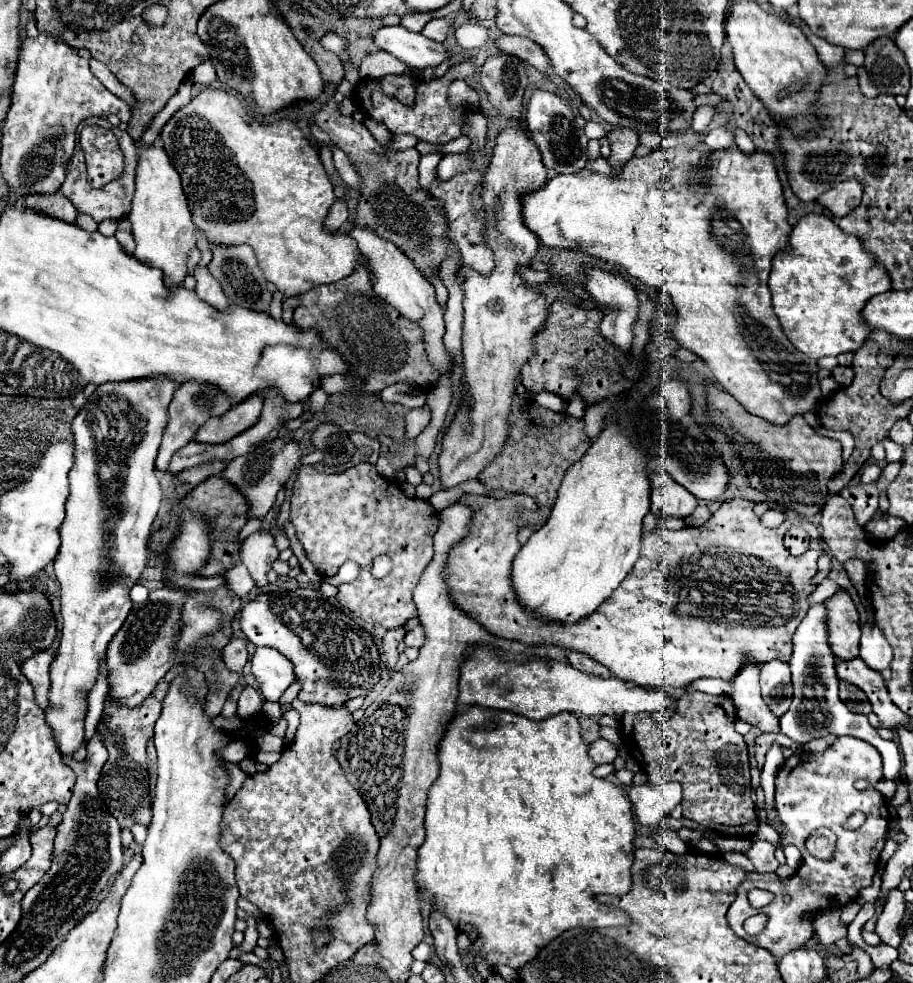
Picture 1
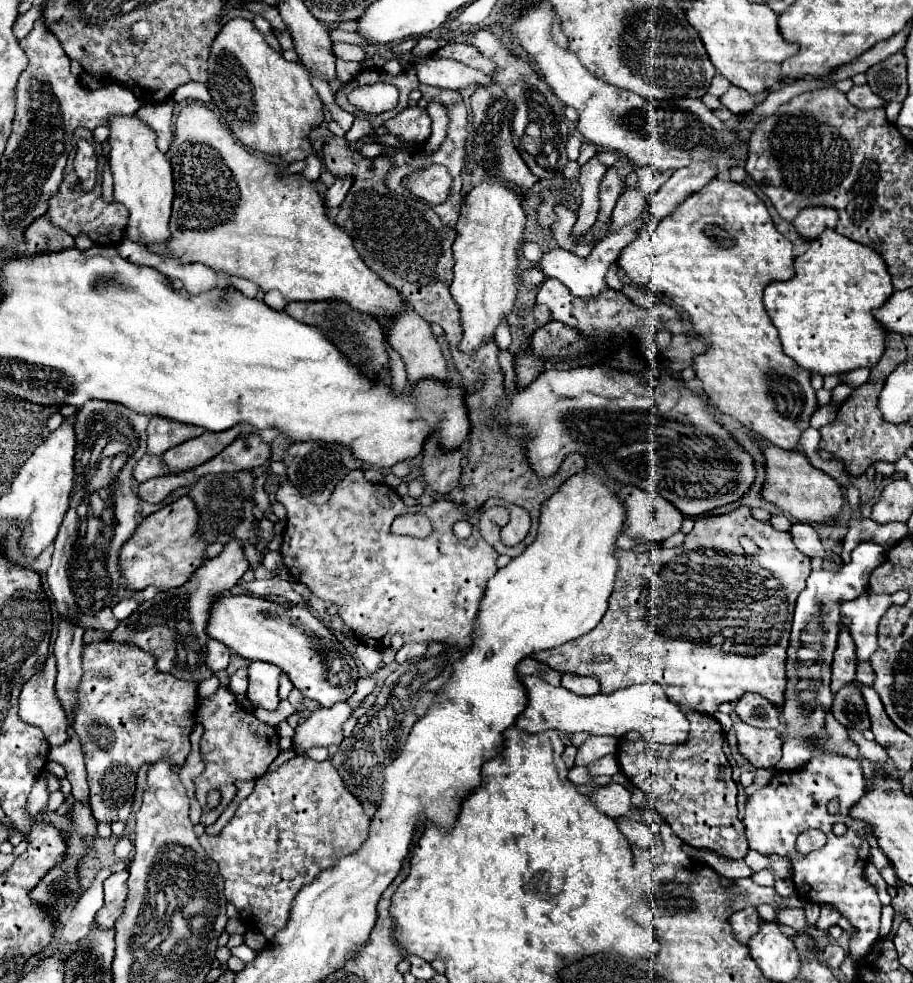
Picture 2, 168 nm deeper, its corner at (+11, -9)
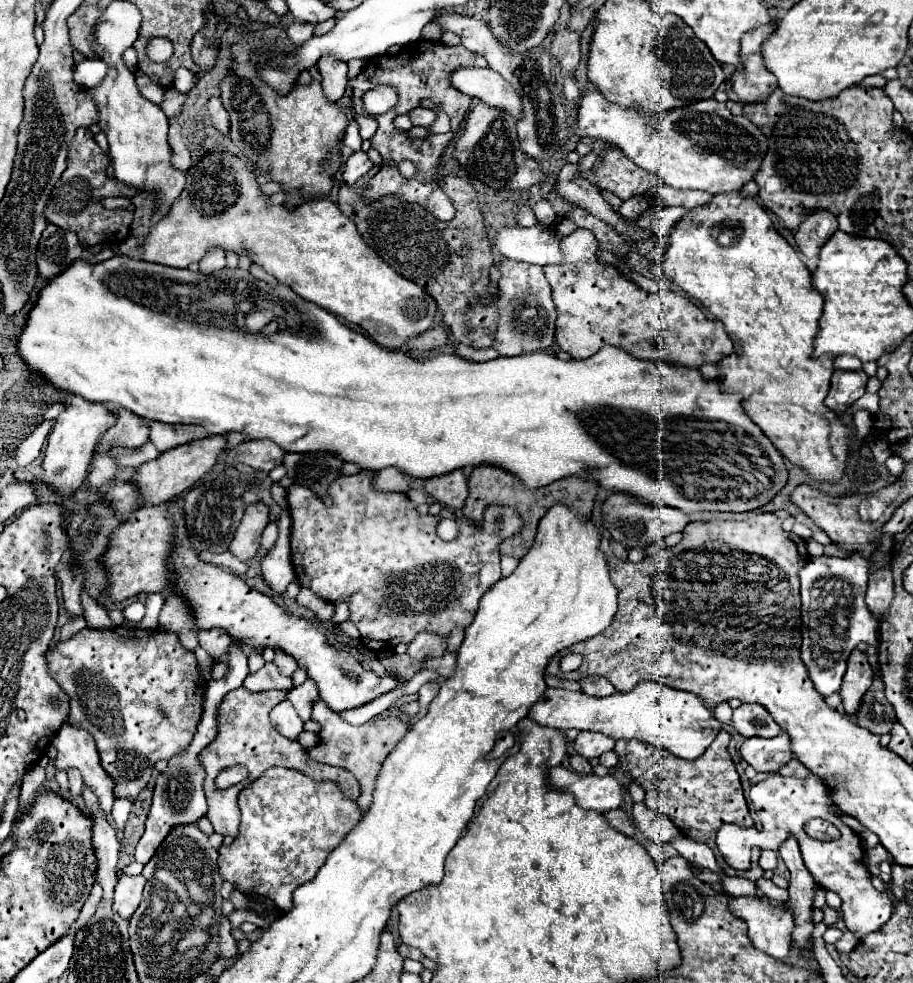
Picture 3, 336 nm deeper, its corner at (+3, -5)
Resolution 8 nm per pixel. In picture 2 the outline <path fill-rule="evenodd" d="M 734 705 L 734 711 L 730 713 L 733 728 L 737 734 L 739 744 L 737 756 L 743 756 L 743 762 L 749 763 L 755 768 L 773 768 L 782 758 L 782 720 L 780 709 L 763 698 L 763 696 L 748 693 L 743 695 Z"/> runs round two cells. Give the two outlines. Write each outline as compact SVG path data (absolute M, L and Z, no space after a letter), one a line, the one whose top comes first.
M748 693L733 705L742 723L760 729L781 729L780 709L763 696Z
M735 712L730 713L739 744L737 756L755 768L773 768L782 758L781 729L760 729L742 723Z

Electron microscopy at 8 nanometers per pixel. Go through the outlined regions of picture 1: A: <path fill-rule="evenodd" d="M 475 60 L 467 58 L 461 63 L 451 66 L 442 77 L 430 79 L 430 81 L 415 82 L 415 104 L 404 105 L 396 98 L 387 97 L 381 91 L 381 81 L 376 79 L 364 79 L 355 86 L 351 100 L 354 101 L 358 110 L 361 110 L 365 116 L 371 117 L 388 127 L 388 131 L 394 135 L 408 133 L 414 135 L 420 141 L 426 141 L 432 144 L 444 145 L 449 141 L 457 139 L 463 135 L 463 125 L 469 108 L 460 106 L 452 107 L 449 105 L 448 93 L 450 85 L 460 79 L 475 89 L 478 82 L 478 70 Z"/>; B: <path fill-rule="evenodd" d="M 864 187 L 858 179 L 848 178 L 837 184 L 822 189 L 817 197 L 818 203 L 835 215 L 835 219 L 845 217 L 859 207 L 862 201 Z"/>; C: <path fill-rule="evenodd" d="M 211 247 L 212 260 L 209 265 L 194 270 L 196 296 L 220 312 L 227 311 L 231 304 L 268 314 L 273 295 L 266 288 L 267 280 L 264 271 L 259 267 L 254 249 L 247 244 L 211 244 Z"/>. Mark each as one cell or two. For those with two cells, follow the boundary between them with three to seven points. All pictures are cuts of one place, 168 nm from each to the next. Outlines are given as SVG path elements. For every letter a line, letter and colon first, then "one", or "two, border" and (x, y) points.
A: one
B: one
C: two, border (207, 267), (208, 272), (219, 283), (222, 294), (231, 303)

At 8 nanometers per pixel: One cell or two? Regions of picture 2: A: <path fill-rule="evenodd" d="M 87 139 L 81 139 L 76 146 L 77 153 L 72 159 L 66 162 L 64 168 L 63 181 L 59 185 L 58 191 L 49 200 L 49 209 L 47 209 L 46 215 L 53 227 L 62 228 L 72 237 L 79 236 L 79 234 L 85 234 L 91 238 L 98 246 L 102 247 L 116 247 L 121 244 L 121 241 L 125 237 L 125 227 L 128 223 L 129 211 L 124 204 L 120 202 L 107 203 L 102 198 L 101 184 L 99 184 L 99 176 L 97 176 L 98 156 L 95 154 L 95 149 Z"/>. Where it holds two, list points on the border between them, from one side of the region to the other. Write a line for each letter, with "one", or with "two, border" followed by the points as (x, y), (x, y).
A: two, border (72, 163), (83, 189), (92, 189), (97, 176)

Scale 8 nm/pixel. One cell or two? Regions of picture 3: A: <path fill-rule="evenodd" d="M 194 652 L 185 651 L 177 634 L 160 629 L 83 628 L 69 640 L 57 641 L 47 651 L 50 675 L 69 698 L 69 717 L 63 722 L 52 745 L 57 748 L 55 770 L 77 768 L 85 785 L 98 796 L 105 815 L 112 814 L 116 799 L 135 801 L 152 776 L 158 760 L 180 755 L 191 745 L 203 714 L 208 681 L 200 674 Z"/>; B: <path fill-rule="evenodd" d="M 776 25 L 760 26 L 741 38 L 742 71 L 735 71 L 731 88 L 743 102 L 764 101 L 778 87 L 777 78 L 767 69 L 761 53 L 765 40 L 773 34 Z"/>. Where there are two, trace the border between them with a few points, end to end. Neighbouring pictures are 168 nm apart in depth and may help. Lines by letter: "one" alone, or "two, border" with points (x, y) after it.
A: two, border (67, 719), (92, 736), (100, 766), (112, 781), (115, 799)
B: one

